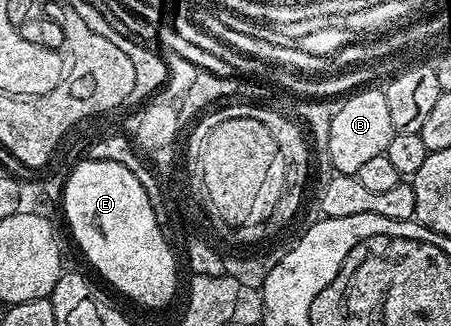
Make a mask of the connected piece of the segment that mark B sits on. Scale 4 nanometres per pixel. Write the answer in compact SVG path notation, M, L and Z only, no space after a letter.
M381 87L358 88L350 92L340 104L339 111L331 119L330 142L327 143L326 151L330 153L330 162L337 173L356 175L363 163L387 151L394 135L391 114L384 88Z

